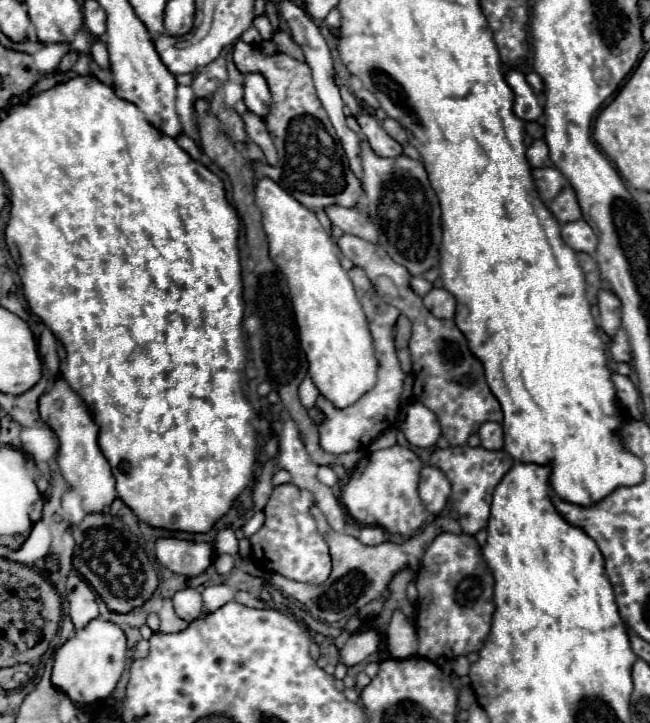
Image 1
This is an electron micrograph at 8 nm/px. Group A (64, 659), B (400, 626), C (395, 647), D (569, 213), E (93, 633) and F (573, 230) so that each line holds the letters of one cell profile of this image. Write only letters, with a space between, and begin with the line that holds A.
A E
B C
D
F

